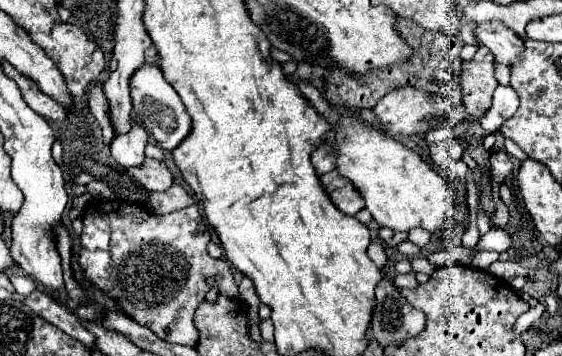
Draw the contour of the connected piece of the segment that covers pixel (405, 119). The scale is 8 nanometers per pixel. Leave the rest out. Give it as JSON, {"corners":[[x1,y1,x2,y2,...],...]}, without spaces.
{"corners":[[399,86,399,88,391,90,389,94,385,94,385,98,379,100,379,104,373,110,383,122,381,128,393,136,401,136,401,134,413,136,413,134,425,134,435,128,451,128,469,118,463,104,455,106,449,102,449,98,429,94,429,92,425,92,421,88,413,88,413,86]]}

